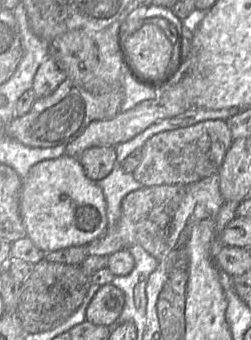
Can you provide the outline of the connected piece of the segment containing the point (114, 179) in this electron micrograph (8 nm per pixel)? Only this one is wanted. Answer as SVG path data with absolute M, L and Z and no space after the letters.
M116 165L108 176L95 182L102 189L106 200L107 228L114 227L119 221L125 196L144 187L132 173L124 171L120 165Z

